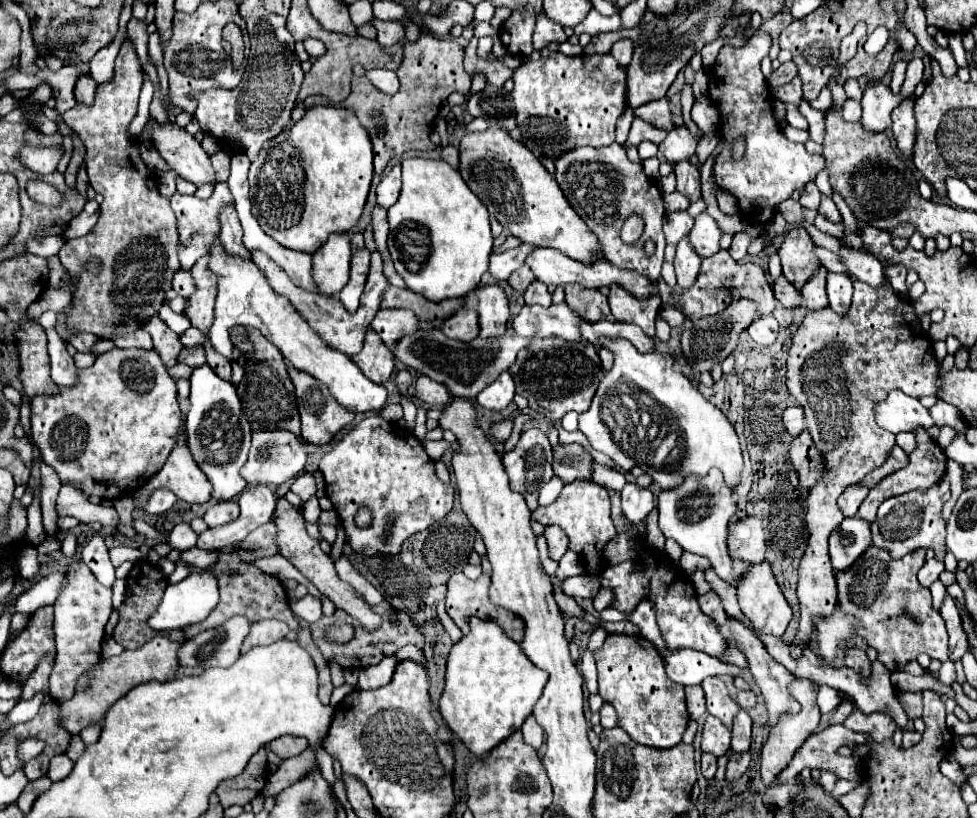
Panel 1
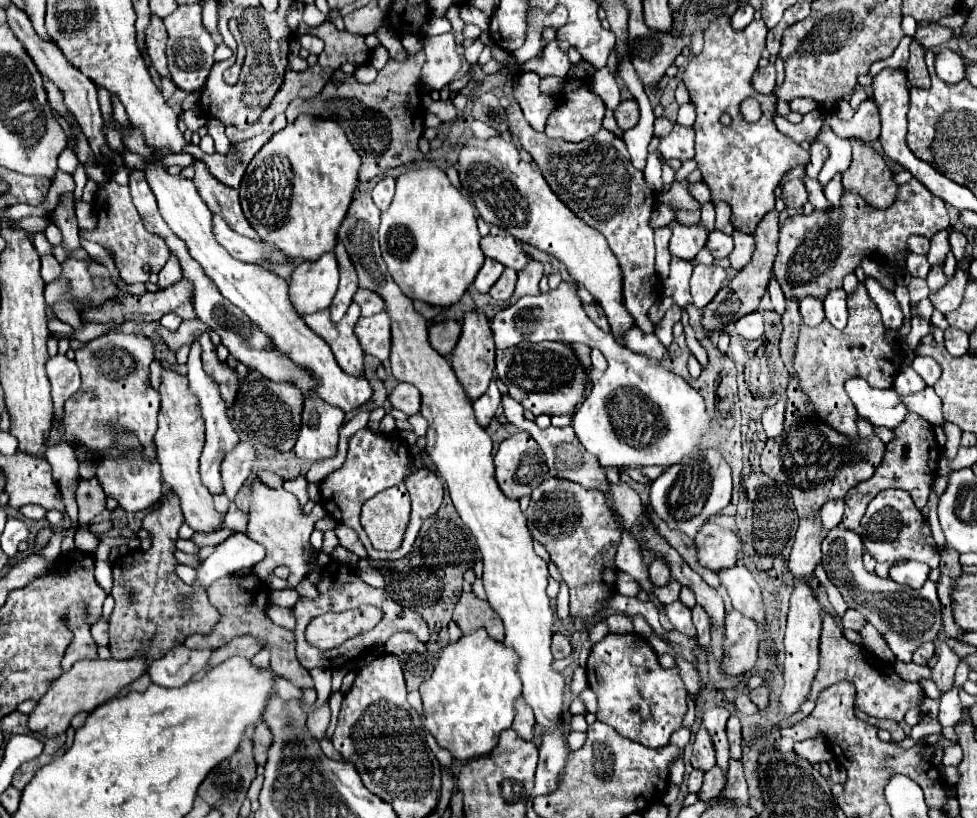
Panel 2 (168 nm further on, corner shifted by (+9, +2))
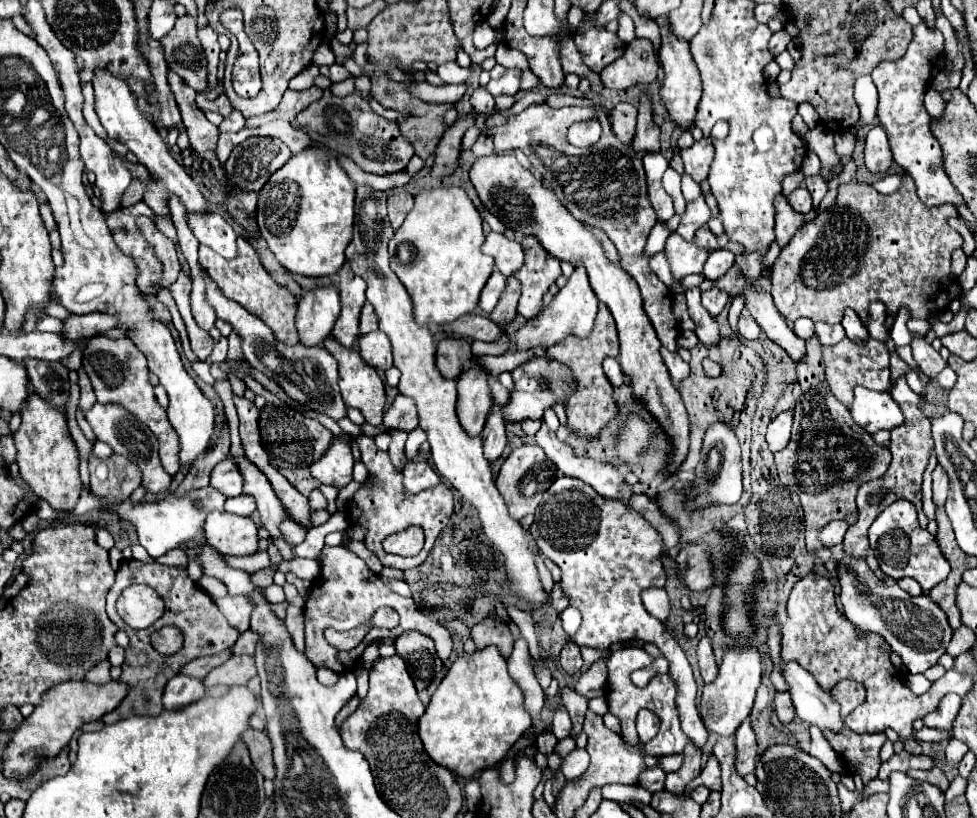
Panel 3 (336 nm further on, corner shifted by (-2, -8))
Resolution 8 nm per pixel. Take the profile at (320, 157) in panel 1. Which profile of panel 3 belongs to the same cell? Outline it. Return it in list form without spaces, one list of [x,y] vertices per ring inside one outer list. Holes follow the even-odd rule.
[[[311,142],[307,148],[293,154],[275,174],[271,174],[257,196],[255,220],[259,232],[283,268],[301,276],[333,276],[343,266],[345,248],[353,236],[355,184],[339,164],[335,150],[321,142]]]

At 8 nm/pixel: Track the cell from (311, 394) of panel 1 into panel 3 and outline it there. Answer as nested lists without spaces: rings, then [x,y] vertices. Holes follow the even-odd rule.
[[[335,436],[325,454],[317,462],[313,462],[309,470],[311,476],[323,484],[331,484],[335,488],[347,486],[353,472],[353,456],[349,442],[341,436]]]

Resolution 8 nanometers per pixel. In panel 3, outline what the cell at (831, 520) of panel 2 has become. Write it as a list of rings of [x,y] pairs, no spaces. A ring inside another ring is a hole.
[[[833,520],[833,522],[829,522],[829,524],[821,530],[821,542],[823,542],[825,546],[829,546],[829,548],[841,544],[847,528],[849,528],[849,524],[847,524],[845,520]]]

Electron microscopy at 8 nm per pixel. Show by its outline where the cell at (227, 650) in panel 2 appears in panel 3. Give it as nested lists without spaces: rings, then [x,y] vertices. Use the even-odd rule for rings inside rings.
[[[241,654],[241,656],[231,656],[225,664],[221,664],[219,668],[211,670],[205,676],[205,686],[215,686],[215,684],[247,684],[253,676],[257,674],[257,666],[255,666],[255,658]]]

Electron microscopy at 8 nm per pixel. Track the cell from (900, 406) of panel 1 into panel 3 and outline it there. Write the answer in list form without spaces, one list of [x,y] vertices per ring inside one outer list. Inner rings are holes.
[[[863,386],[855,388],[851,416],[869,434],[879,430],[893,430],[905,422],[899,404],[891,398],[889,392],[875,392]]]

